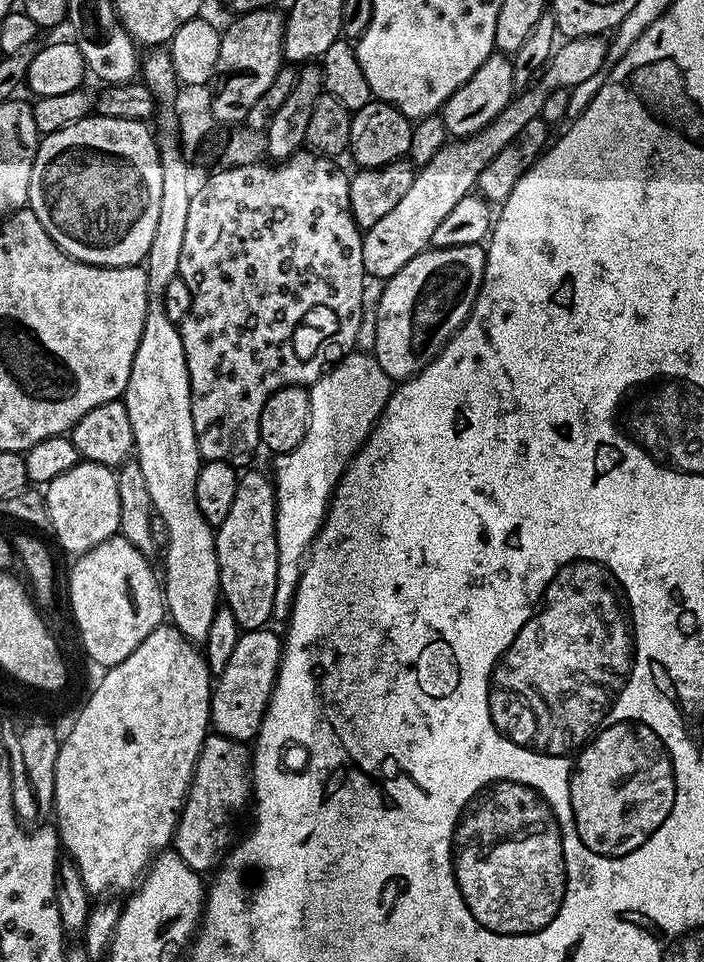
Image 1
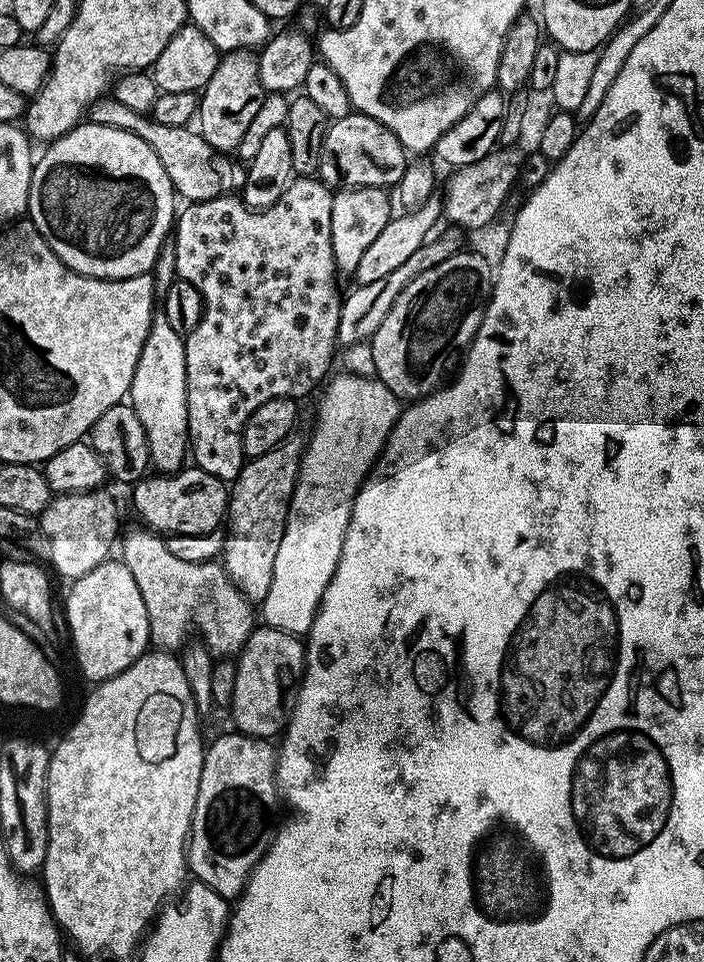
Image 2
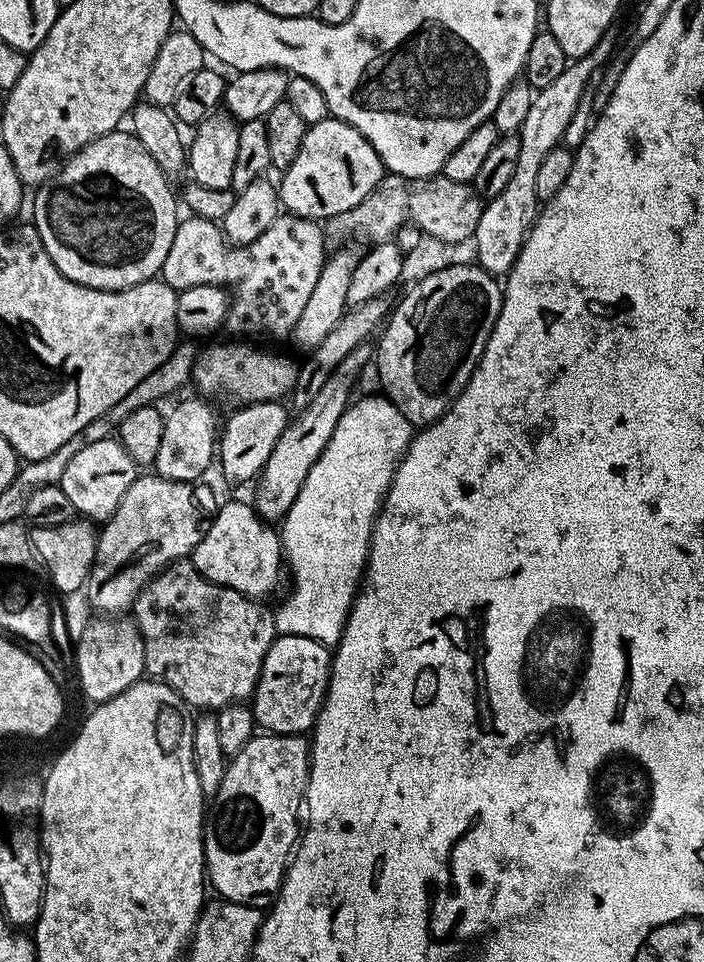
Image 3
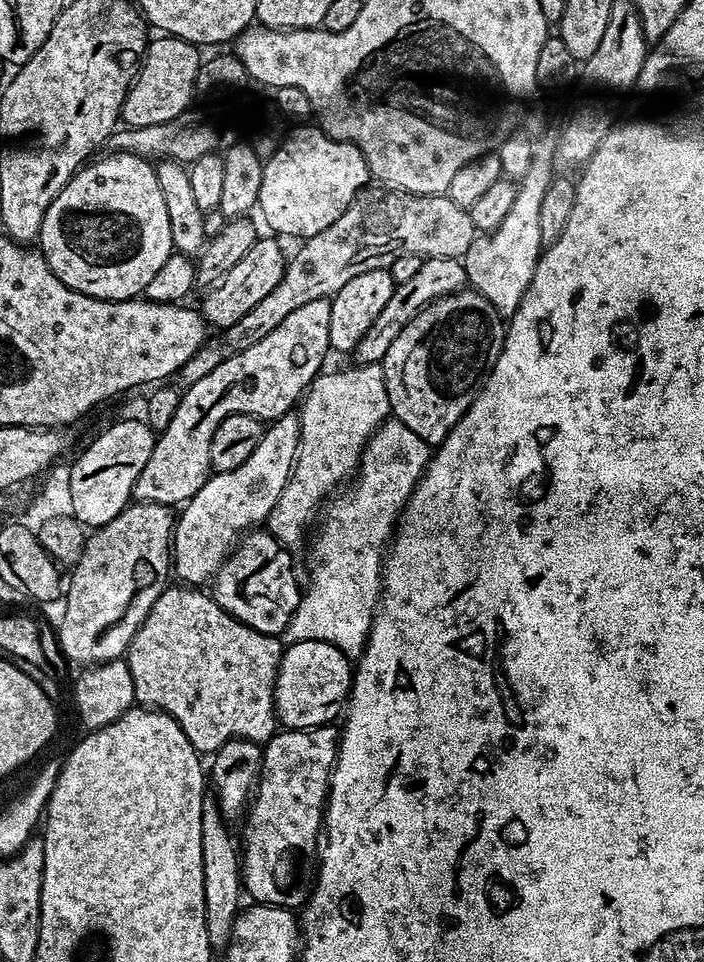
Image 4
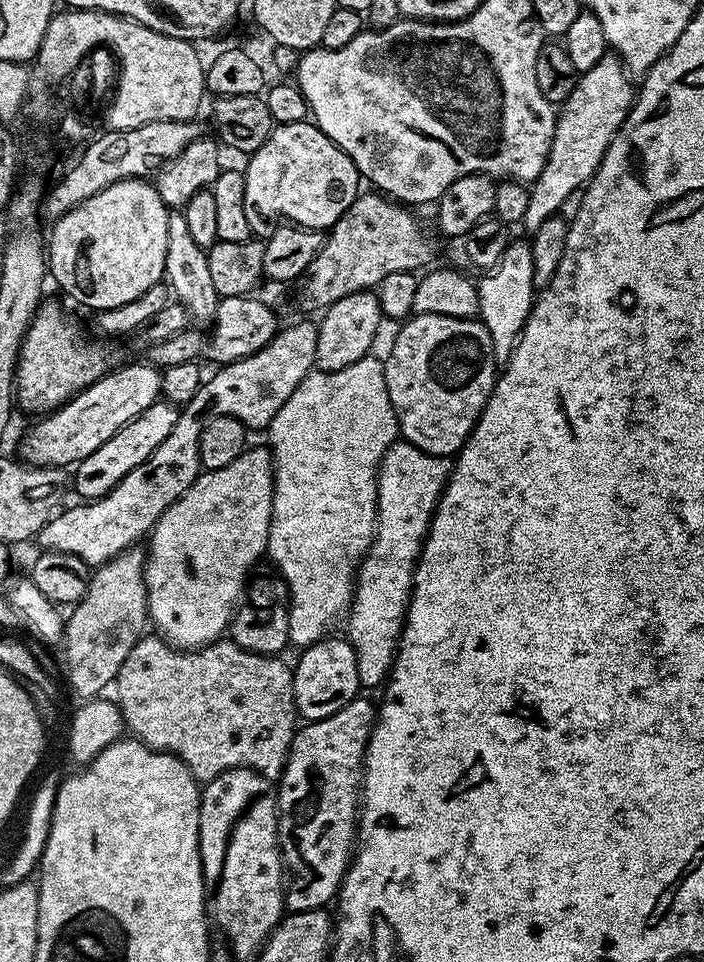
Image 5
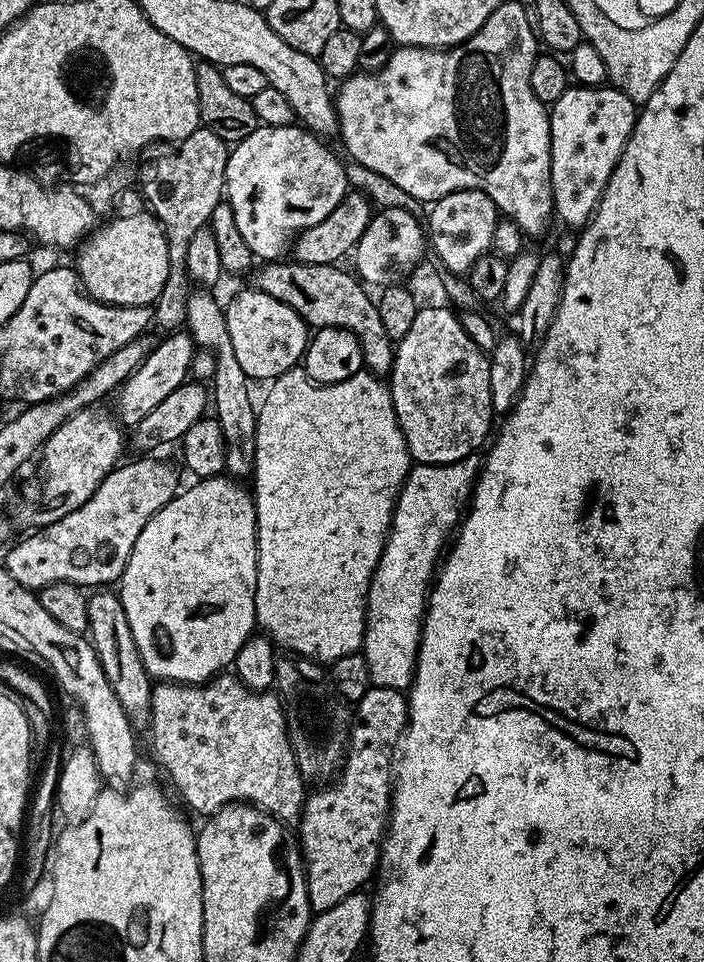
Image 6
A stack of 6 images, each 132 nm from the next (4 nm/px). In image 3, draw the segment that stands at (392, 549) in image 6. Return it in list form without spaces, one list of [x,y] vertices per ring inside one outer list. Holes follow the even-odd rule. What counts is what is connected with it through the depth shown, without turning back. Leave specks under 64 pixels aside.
[[[383,394],[364,396],[361,400],[359,398],[353,399],[342,414],[342,418],[338,418],[338,426],[334,426],[334,434],[330,438],[326,450],[322,450],[318,462],[314,462],[314,466],[310,466],[310,474],[306,474],[306,482],[302,482],[302,490],[298,490],[298,498],[294,498],[294,506],[290,506],[290,510],[284,515],[283,521],[278,528],[283,559],[286,561],[287,567],[288,564],[292,567],[292,593],[281,602],[280,609],[277,607],[274,612],[276,630],[279,635],[314,638],[325,646],[334,646],[340,641],[348,621],[348,615],[352,609],[352,603],[356,601],[356,594],[360,591],[362,581],[366,575],[368,548],[372,545],[372,528],[376,525],[376,517],[380,514],[380,506],[384,503],[384,495],[388,493],[388,488],[392,485],[396,467],[400,465],[400,461],[403,460],[409,446],[412,444],[413,435],[414,426],[406,418],[406,414],[402,414],[402,410],[398,410],[398,406],[394,406],[394,402]]]

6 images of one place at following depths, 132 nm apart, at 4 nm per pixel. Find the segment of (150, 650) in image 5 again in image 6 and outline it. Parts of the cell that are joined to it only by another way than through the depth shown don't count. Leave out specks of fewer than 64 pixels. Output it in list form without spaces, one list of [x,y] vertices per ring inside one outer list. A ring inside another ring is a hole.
[[[221,674],[212,677],[206,684],[173,684],[171,682],[160,682],[152,689],[152,710],[150,713],[150,729],[152,728],[152,744],[156,747],[156,752],[160,755],[160,760],[164,763],[166,771],[172,775],[172,780],[176,783],[176,788],[180,791],[180,796],[196,812],[201,812],[201,817],[213,816],[218,809],[227,804],[239,804],[247,802],[256,808],[261,808],[271,816],[285,822],[296,822],[300,819],[300,812],[304,808],[306,799],[306,781],[300,775],[294,750],[288,741],[288,723],[284,717],[284,706],[280,702],[279,695],[275,691],[265,690],[255,692],[253,688],[247,688],[241,680],[234,674]]]

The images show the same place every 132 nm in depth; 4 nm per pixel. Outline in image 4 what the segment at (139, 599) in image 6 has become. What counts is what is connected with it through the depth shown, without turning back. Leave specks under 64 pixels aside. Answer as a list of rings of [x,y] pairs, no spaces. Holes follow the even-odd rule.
[[[287,412],[265,427],[262,442],[242,466],[209,475],[202,490],[179,509],[174,524],[172,566],[177,581],[188,586],[207,585],[242,537],[267,521],[296,464],[299,445],[299,415]]]

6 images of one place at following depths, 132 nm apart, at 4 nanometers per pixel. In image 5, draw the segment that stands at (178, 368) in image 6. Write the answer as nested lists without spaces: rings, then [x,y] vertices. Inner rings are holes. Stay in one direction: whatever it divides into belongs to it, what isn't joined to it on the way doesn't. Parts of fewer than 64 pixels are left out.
[[[151,362],[128,364],[125,368],[113,367],[101,380],[96,380],[66,404],[47,413],[20,440],[20,452],[25,461],[42,468],[75,466],[84,460],[102,442],[110,442],[122,426],[129,424],[157,400],[160,395],[161,369]]]

